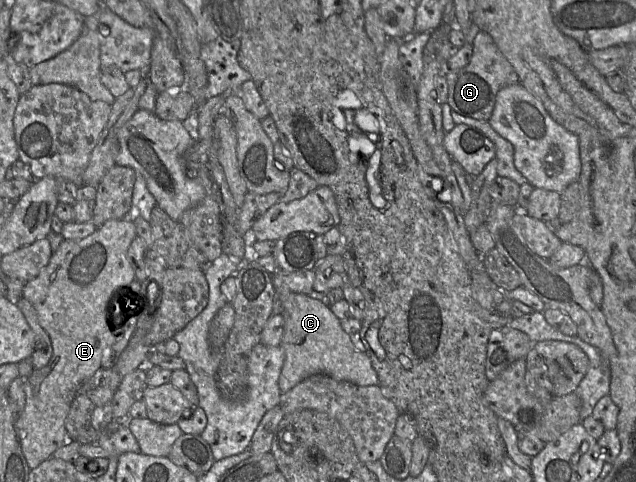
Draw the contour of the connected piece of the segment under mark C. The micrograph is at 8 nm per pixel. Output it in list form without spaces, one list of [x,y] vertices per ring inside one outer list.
[[[289,292],[278,294],[282,303],[284,333],[281,346],[285,352],[285,362],[278,384],[281,393],[313,374],[326,374],[336,380],[348,381],[358,386],[376,386],[378,375],[370,358],[352,343],[330,306],[304,293]]]

